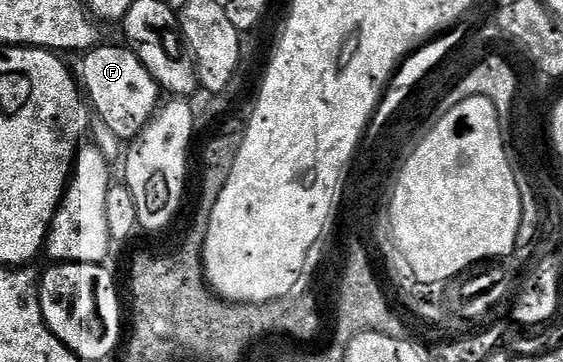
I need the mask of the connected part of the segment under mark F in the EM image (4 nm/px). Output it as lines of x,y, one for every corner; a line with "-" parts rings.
96,45
82,56
81,87
98,122
109,125
109,129
113,129
113,133
121,141
130,141
143,132
145,125
149,125
149,121
159,110
161,92
157,81
149,77
149,69
141,65
137,53
133,53
130,47
103,46

